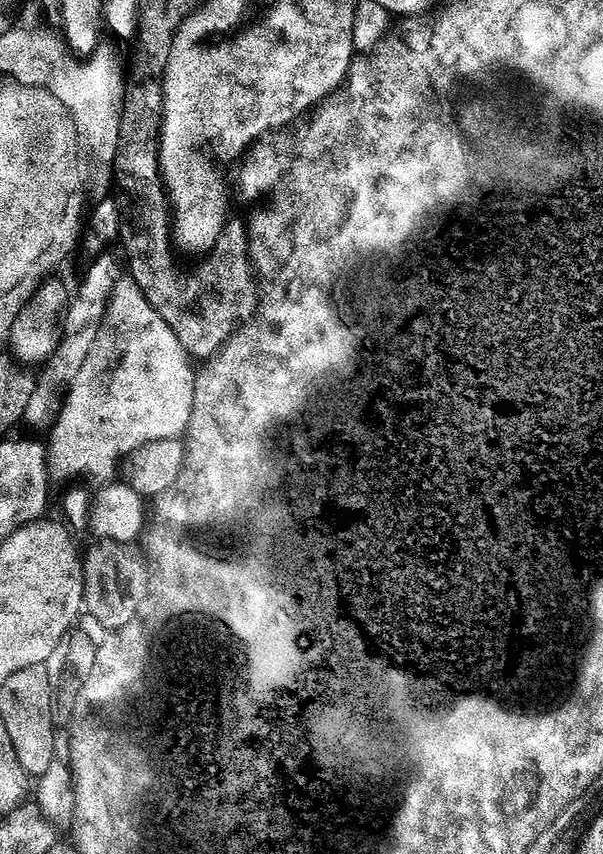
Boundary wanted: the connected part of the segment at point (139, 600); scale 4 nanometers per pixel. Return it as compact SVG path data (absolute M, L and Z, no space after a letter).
M111 538L95 539L82 554L84 570L83 598L85 613L107 631L123 628L136 615L148 595L148 571L140 559L125 543Z

